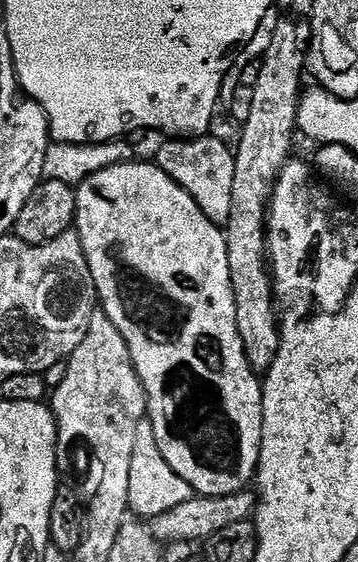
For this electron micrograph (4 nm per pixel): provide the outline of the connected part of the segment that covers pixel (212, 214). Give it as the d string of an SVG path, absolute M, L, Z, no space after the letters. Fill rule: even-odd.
M214 134L196 136L193 140L170 138L158 152L156 163L204 210L206 217L214 224L225 226L232 214L232 178L236 178L236 162L234 152L222 140L217 140Z

